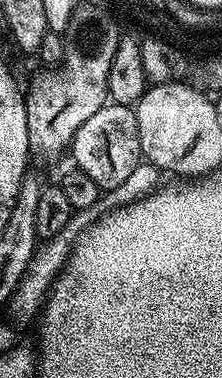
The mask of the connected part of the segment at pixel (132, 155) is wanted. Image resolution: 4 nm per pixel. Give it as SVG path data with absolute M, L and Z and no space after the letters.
M108 102L107 106L97 109L97 113L93 113L93 117L89 117L89 121L77 129L69 147L70 153L75 158L74 166L89 173L89 177L93 177L101 189L123 185L141 162L141 141L134 106Z

